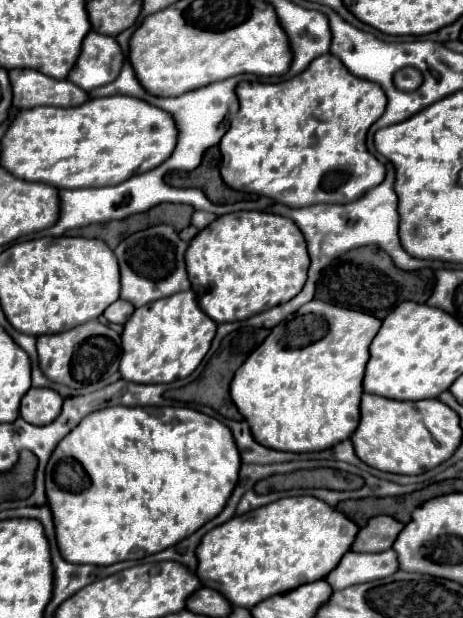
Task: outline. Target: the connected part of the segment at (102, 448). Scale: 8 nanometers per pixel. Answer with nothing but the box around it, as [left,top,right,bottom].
[46,407,240,565]

